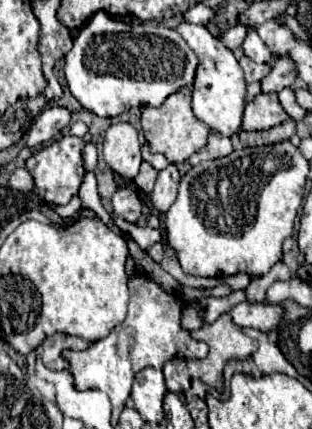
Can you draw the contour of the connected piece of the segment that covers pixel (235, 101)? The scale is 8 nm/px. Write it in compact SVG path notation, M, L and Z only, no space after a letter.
M179 22L175 28L183 40L193 48L199 58L195 82L193 82L193 114L205 122L213 132L221 136L233 136L241 130L243 108L245 108L245 78L233 52L227 50L219 38L215 38L205 26Z

